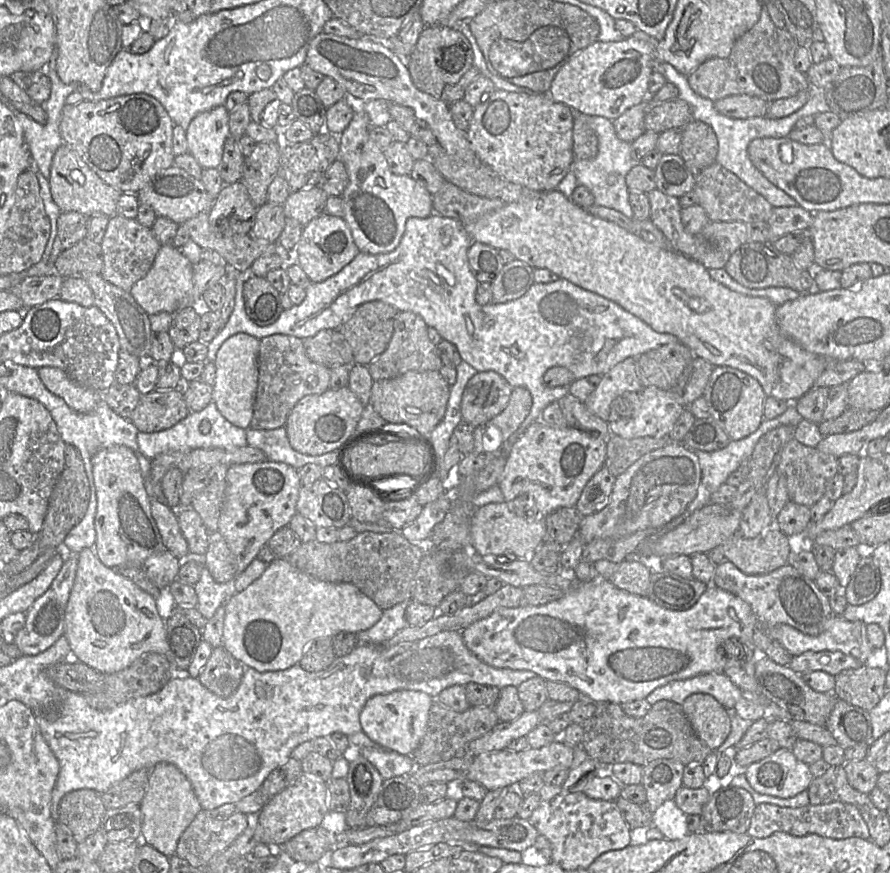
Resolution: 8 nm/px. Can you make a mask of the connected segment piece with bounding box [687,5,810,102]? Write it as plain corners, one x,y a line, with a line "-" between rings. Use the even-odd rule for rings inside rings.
765,5
758,22
738,38
727,58
711,58
687,76
690,88
699,96
716,101
731,95
750,95
768,102
786,99
807,91
810,84
794,64
798,48
796,39
776,27

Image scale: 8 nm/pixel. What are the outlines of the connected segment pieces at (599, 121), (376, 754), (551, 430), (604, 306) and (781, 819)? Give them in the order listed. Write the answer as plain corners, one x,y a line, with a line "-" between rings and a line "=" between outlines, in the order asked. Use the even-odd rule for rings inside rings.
582,115
587,117
587,122
590,124
591,128
594,130
597,139
598,139
598,152
597,154
590,159
574,159
569,172
566,176
560,181
557,186
557,189
566,197
570,198
574,189
578,186
585,186
594,197
594,205
604,206
621,212
629,219
634,218
632,208
629,203
629,189
627,188
625,177
631,168
640,164
641,159
636,157
631,143
621,140
615,132
612,120
609,120
601,116
592,116
592,115
=
360,747
363,755
380,773
383,779
407,775
416,766
408,755
384,748
=
541,421
533,422
512,445
497,483
504,502
517,515
526,519
545,519
550,513
565,507
574,507
587,482
604,466
606,440
597,433
570,426
552,427
=
432,213
426,218
411,217
406,222
405,232
399,245
391,252
368,254
358,252
354,259
338,273
306,288
306,297
299,305
284,310
271,325
258,326
246,314
243,300
242,272
236,279
236,294
232,313
220,331
208,345
208,354
204,362
215,362
216,354
223,342
230,336
243,332
261,340
264,337
282,334
300,339
314,336
321,330
337,329
347,322
357,308
366,302
382,301
399,311
415,313
423,318
429,327
433,327
442,339
454,344
463,361
477,372
494,371
514,387
524,387
532,398
531,410
522,422
530,423
537,412
554,401
559,401
569,394
568,387
548,388
543,384
545,372
553,366
562,366
570,370
575,379
589,375
603,375
616,364
627,358
637,356
663,345
680,342
669,333
659,333
645,322
624,310
615,302
596,293
582,289
570,281
559,278
551,283
533,283
527,292
506,303
479,305
475,294
478,286
472,273
467,251
472,239
464,225
455,219
=
842,802
809,804
798,808
786,808
768,803
758,804
755,807
747,834
756,838
766,838
776,832
786,832
797,837
816,834
833,839
849,837
870,839
868,826
859,810
852,804

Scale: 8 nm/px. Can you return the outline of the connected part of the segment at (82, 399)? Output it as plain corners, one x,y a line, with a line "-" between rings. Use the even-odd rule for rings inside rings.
42,367
38,369
38,375
42,383
51,393
62,398
70,408
77,412
88,413
102,401
102,392
79,385
60,368

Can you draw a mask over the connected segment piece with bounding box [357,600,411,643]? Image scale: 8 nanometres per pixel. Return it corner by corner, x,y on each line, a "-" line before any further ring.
405,600
385,609
380,620
371,628
357,633
362,642
385,643
400,630
410,626
405,618
405,611
411,600

